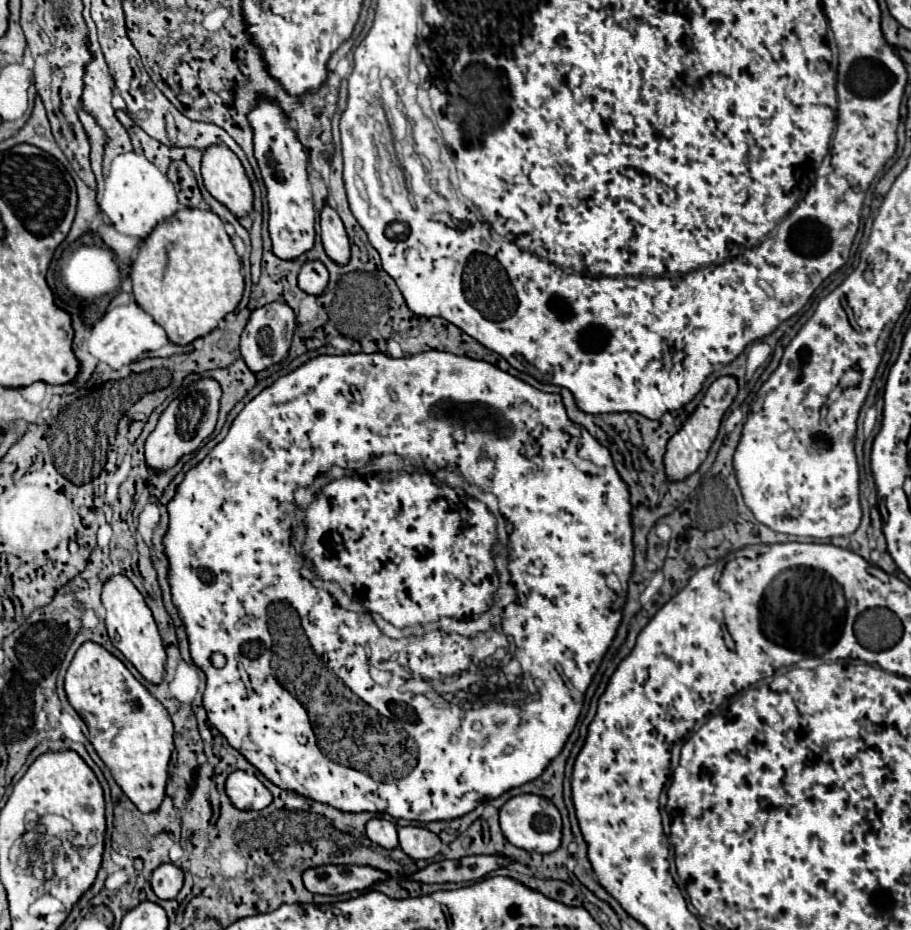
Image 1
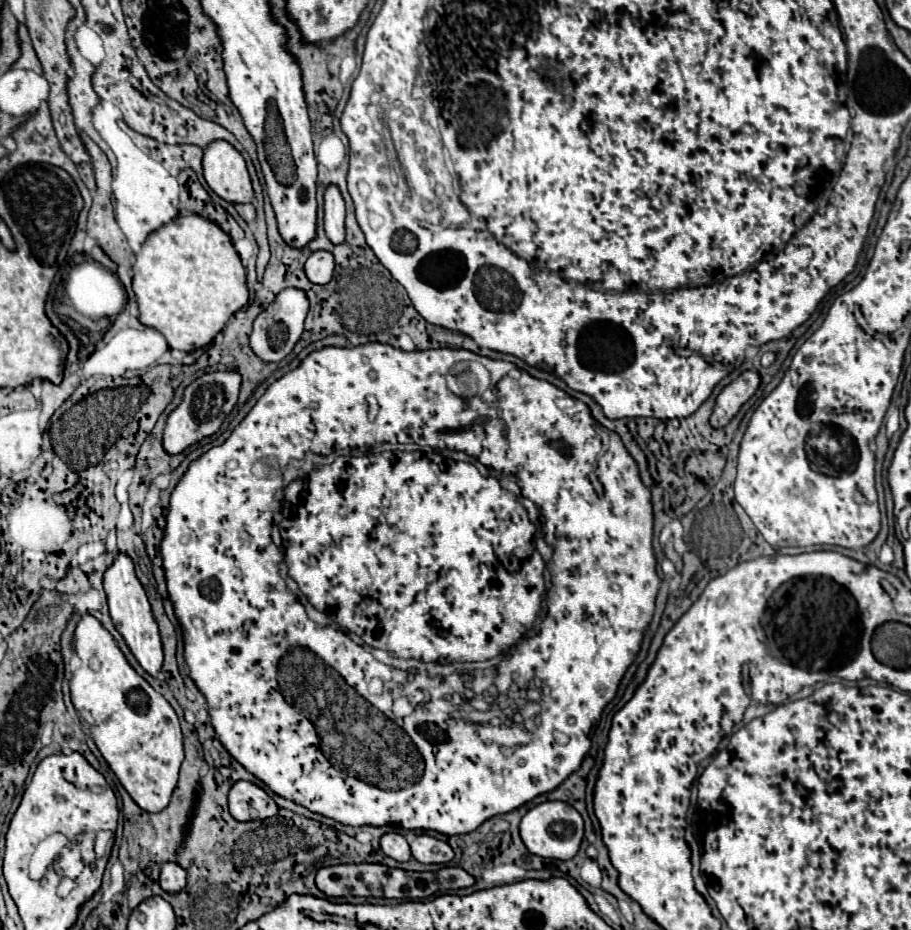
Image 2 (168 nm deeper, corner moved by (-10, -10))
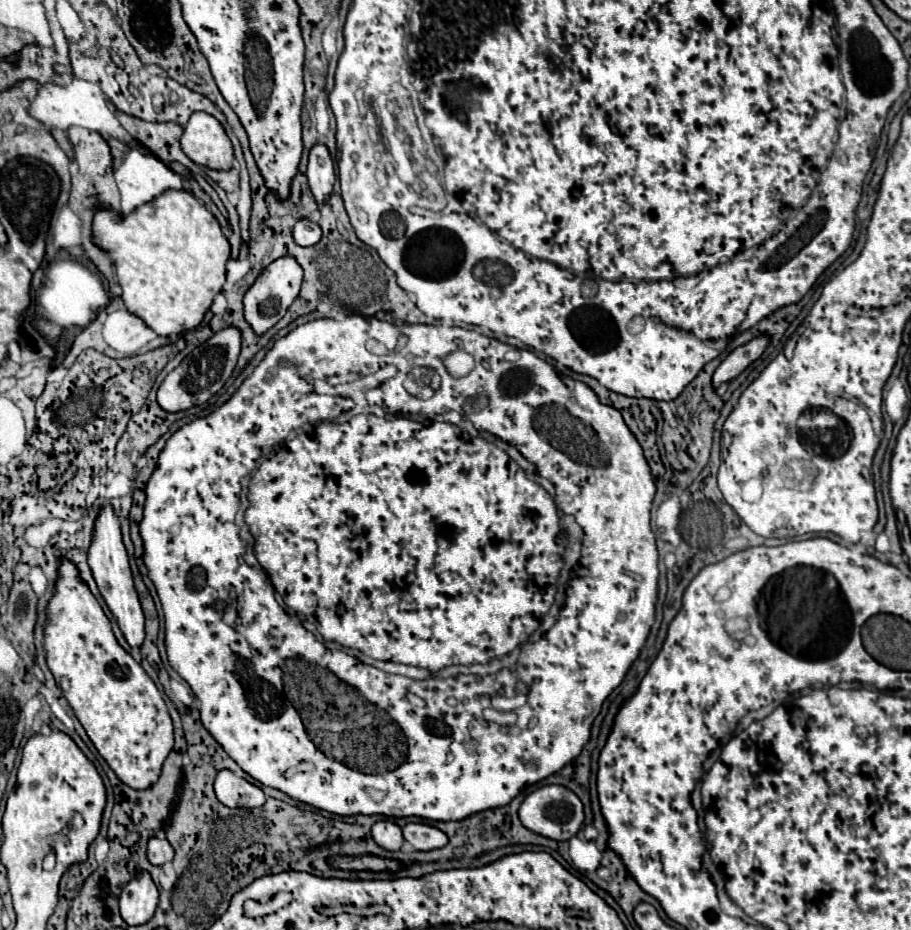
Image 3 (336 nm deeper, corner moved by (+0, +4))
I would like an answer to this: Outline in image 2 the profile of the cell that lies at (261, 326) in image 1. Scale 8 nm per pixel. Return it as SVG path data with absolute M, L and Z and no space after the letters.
M287 288L281 290L275 300L255 318L253 322L253 334L249 338L251 350L265 362L279 362L283 360L293 346L297 344L297 340L303 334L303 322L309 310L309 302L307 302L307 294L303 294L303 290L299 288Z

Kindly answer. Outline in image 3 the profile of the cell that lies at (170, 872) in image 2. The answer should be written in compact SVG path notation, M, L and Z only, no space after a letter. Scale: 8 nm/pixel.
M151 838L147 846L147 856L153 866L163 866L173 860L173 848L165 838Z

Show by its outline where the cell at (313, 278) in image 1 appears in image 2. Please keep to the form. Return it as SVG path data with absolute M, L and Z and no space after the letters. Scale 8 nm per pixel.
M317 250L313 252L307 262L305 262L305 272L307 272L307 278L313 282L313 284L327 284L333 276L333 254L327 252L327 250Z

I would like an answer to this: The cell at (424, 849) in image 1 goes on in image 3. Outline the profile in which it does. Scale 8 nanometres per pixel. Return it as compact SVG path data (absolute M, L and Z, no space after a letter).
M423 822L407 824L403 828L403 836L417 850L435 850L447 844L447 836L439 828L423 824Z

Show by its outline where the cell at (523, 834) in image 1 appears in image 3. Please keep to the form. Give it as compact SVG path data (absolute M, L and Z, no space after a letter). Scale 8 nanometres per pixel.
M549 784L549 786L541 786L535 792L531 792L521 808L519 808L519 820L523 822L523 826L535 834L541 834L545 838L551 840L569 840L577 834L577 830L583 824L583 804L581 800L565 786L557 786L557 784Z

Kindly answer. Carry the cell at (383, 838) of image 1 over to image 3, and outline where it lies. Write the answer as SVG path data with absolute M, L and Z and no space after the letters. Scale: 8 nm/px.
M389 820L375 822L371 828L371 834L373 834L373 840L385 850L399 850L403 844L401 828Z

